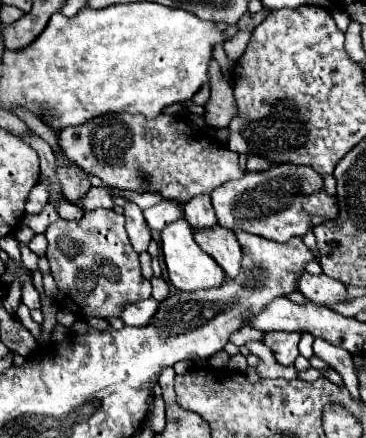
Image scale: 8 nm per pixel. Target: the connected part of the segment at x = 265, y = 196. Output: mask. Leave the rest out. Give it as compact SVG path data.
M278 164L266 172L246 172L244 178L216 188L212 192L212 200L220 226L228 230L242 228L274 242L288 242L290 238L304 236L312 230L312 214L304 212L302 200L304 196L320 190L324 190L324 178L314 168Z

